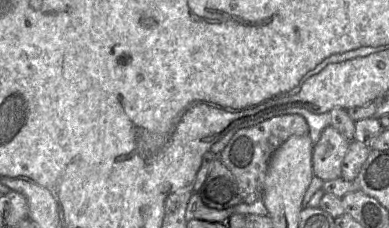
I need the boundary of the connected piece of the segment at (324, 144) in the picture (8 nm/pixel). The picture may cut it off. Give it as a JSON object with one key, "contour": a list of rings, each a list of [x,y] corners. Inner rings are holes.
{"contour":[[[331,125],[324,128],[312,148],[313,174],[323,181],[341,178],[341,165],[349,143],[350,141]]]}

